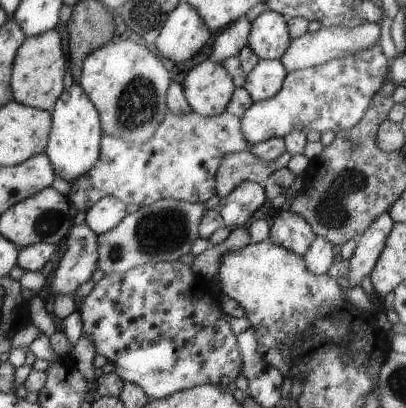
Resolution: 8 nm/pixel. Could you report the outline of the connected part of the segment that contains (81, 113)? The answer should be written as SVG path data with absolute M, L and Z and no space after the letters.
M73 82L60 93L50 113L50 132L43 153L50 159L55 177L70 183L87 173L100 155L99 142L102 132L98 111L80 88L79 83Z

